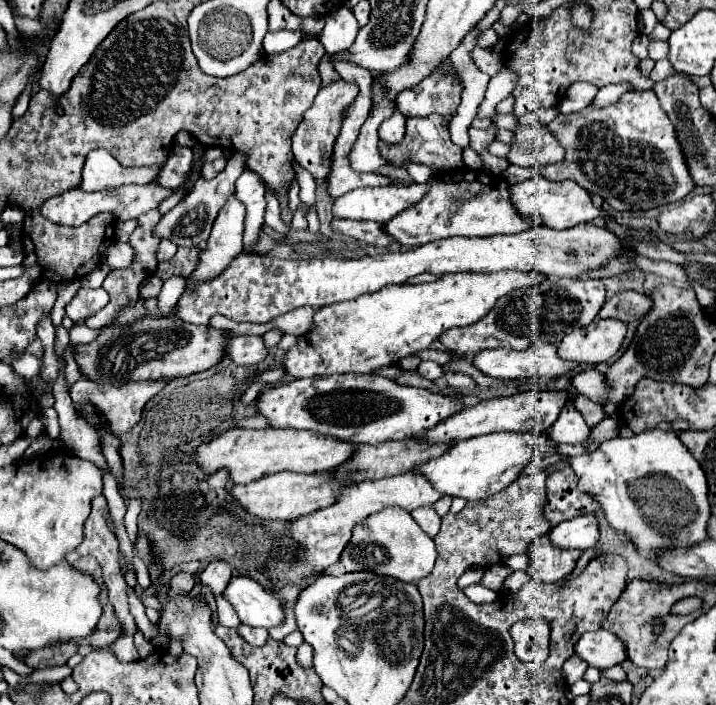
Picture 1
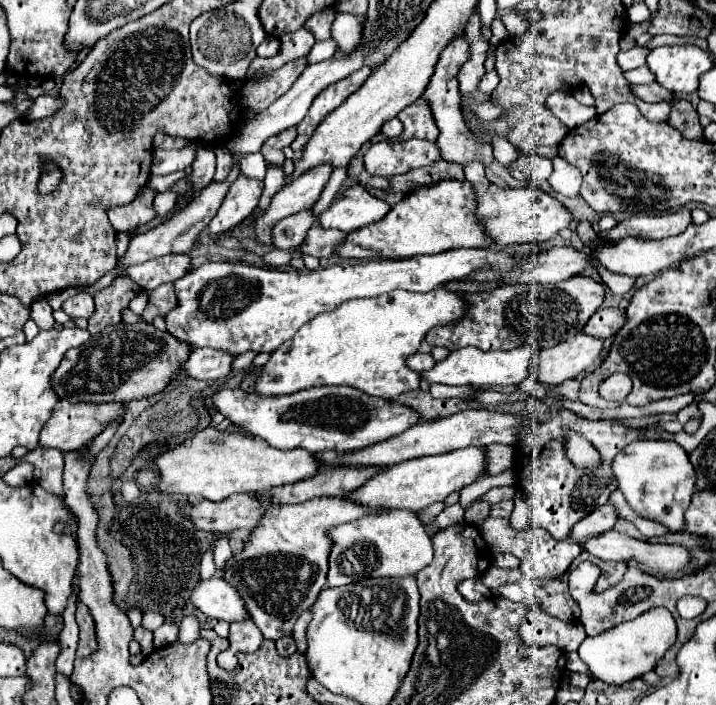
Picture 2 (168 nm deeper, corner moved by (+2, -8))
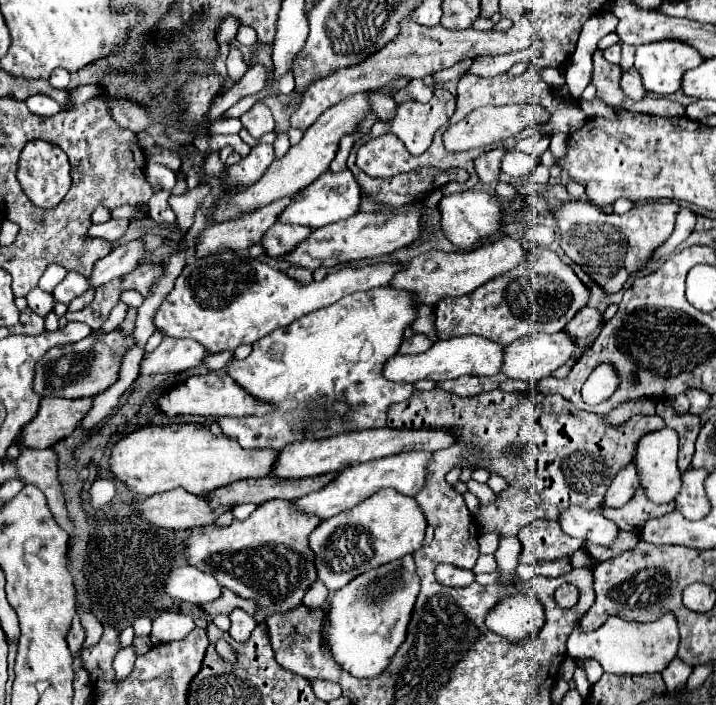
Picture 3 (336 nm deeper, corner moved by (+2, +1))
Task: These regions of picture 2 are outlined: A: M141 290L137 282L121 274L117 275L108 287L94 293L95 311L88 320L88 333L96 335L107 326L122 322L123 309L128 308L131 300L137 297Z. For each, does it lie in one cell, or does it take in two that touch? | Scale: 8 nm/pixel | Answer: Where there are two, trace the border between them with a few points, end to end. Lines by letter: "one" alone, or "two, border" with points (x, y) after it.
A: one

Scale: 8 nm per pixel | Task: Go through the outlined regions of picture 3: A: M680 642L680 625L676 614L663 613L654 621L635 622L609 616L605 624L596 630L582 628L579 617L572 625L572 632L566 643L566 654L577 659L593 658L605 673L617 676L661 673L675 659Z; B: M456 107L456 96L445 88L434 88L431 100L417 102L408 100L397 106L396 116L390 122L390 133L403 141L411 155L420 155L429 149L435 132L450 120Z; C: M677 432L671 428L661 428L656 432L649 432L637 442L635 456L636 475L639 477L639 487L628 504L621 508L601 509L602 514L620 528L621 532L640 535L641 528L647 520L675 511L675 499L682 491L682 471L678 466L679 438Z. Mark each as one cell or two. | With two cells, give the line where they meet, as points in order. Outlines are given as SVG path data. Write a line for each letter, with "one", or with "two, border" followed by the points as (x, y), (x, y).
A: one
B: one
C: two, border (639, 487), (652, 503), (673, 503)

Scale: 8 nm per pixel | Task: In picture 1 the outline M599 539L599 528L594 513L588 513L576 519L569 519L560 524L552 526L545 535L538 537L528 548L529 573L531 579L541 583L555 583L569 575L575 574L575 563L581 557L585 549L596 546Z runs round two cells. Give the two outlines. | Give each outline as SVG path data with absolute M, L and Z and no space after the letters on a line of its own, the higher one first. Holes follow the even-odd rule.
M588 513L552 526L546 534L557 549L578 549L583 552L596 546L599 528L594 513Z
M548 535L538 537L528 548L529 573L531 579L541 583L555 583L575 574L575 563L581 557L578 549L557 549Z

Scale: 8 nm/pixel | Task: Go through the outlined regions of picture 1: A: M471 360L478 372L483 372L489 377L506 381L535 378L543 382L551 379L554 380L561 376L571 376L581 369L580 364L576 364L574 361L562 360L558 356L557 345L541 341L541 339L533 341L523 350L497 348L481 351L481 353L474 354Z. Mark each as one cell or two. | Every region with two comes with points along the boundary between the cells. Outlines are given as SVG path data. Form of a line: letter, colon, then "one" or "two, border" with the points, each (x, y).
A: one

